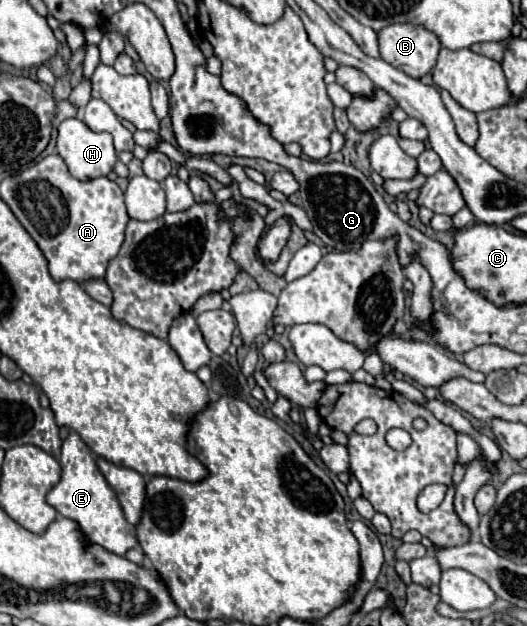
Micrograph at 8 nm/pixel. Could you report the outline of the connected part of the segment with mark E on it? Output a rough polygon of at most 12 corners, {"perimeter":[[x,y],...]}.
{"perimeter":[[76,432],[62,444],[62,478],[46,494],[88,542],[136,548],[114,490]]}

